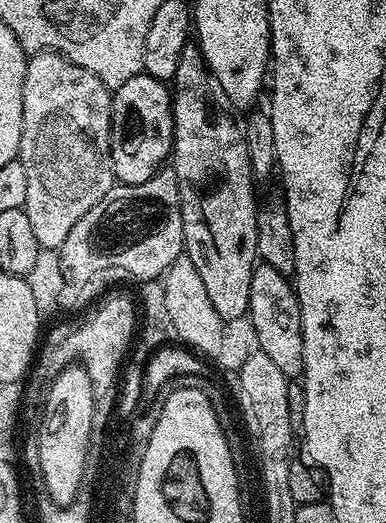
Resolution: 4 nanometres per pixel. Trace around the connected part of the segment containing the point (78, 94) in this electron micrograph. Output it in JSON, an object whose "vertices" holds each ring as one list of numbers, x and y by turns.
{"vertices":[[46,50,43,53,34,54,26,62,25,74,23,75,23,131,21,132,21,152,19,154,23,168,27,170,27,199,23,208,27,219,31,219,31,228,34,229,35,239,39,239,42,250,60,250,61,245,67,239,67,235,71,235,71,227,75,227,75,223,79,223,79,219,83,219,83,215,87,215,87,211,91,211,91,207,95,207,95,203,99,203,99,199,103,199,103,195,107,195,107,191,113,189,115,178,111,155,109,154,112,110,113,95,109,88,98,77,91,75,91,71,71,63,60,53,52,53]]}

